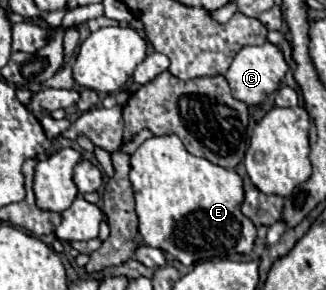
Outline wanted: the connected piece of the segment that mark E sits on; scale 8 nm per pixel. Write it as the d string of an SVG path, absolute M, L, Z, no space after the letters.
M176 135L150 137L130 155L130 183L136 195L138 231L148 247L170 253L186 267L208 259L248 255L252 251L256 241L256 227L240 211L244 197L240 175L234 169L224 169L210 163L208 159L190 155Z

